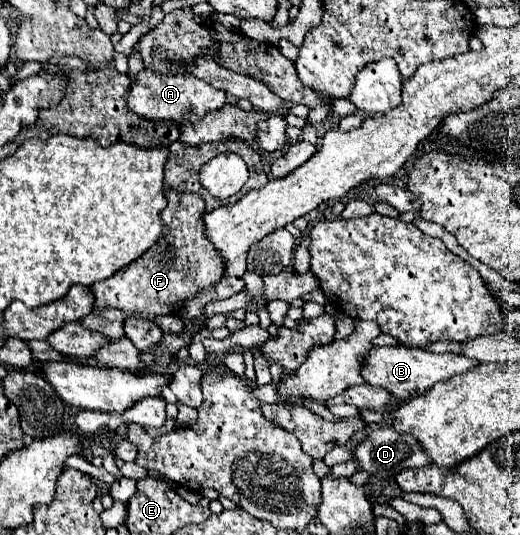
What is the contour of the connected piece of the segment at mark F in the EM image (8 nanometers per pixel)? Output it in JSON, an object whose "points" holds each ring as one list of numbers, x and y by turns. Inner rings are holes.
{"points":[[166,189,168,207,160,213,164,221,162,241,166,245,150,247,140,261,134,261,122,267,112,277,94,283,90,289,96,297,94,311,100,307,116,307,126,315,134,317,152,317,152,315,172,315,186,297,194,297,200,289,206,289,220,281,222,277,222,259,216,249,204,237,204,199,200,193,176,193]]}

